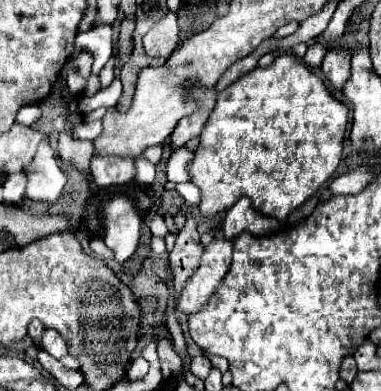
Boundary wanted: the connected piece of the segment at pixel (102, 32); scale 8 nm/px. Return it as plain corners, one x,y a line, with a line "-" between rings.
94,26
92,30
78,34
74,46
82,46
84,50
88,50
94,56
92,74
98,74
112,56
112,28
110,26

